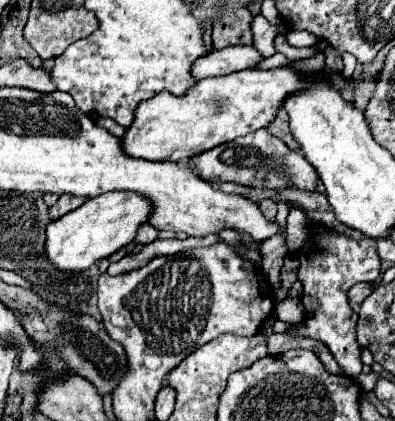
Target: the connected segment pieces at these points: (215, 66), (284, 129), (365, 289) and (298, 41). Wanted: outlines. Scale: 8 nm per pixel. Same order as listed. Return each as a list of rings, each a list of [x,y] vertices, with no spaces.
[[[233,45],[233,47],[225,47],[221,51],[211,51],[211,53],[203,55],[201,59],[197,59],[197,63],[193,63],[191,75],[197,81],[205,79],[205,77],[221,77],[221,75],[229,75],[233,71],[251,69],[261,59],[263,57],[255,47]]]
[[[281,107],[273,119],[273,123],[269,123],[269,129],[267,129],[271,135],[279,137],[281,141],[285,141],[285,145],[289,145],[291,149],[299,149],[299,145],[295,143],[291,131],[289,131],[289,119],[287,119],[287,113],[285,109]]]
[[[357,283],[357,285],[353,285],[353,289],[349,291],[349,303],[351,303],[351,309],[353,309],[353,311],[359,311],[363,299],[369,297],[371,291],[373,291],[373,283]]]
[[[290,30],[285,34],[287,42],[297,48],[312,47],[318,44],[319,39],[307,31]]]

